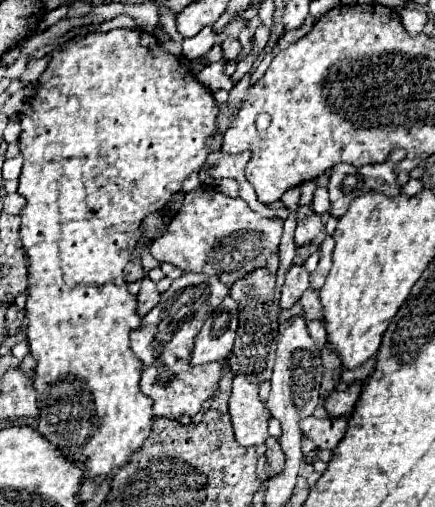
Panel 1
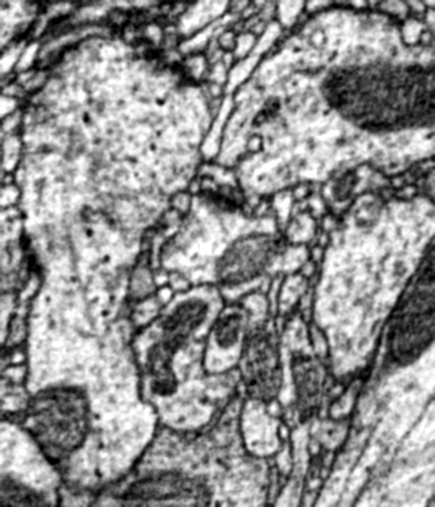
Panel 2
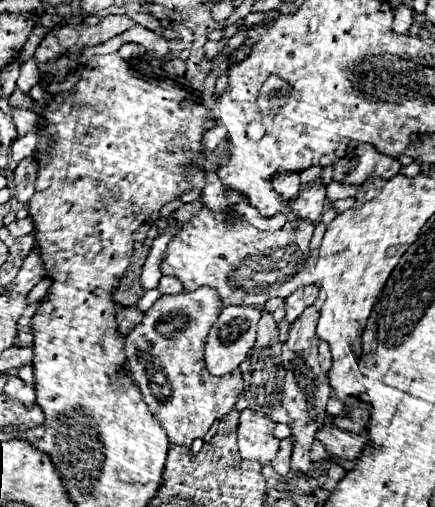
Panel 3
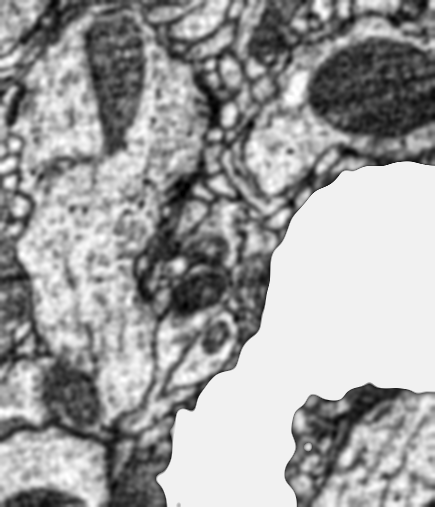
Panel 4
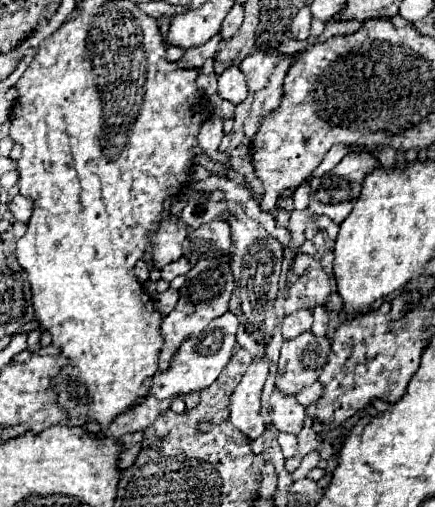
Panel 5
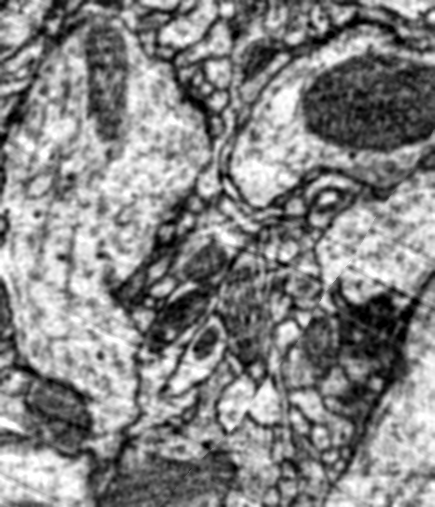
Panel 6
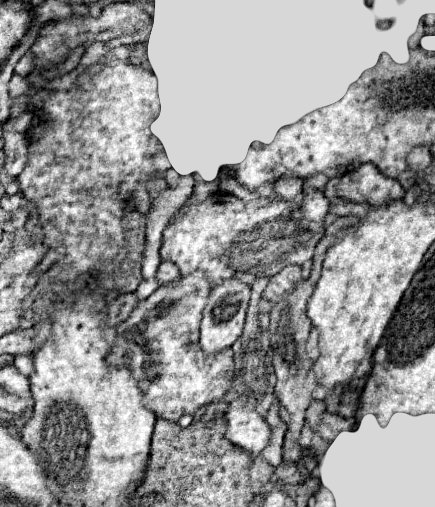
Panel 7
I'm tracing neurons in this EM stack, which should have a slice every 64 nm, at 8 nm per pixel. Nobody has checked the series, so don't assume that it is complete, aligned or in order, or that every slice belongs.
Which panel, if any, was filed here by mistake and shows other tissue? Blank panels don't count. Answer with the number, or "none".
none

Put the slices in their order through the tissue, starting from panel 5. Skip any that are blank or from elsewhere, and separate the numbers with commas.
5, 4, 6, 1, 2, 3, 7

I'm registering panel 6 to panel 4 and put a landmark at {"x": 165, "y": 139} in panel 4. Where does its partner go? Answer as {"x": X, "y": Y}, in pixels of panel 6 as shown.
{"x": 162, "y": 156}

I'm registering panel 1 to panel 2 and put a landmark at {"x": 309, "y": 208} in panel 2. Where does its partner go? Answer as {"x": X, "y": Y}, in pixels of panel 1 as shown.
{"x": 317, "y": 204}

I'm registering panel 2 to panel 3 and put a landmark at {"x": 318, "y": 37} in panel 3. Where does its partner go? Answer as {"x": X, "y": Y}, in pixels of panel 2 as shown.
{"x": 319, "y": 52}

